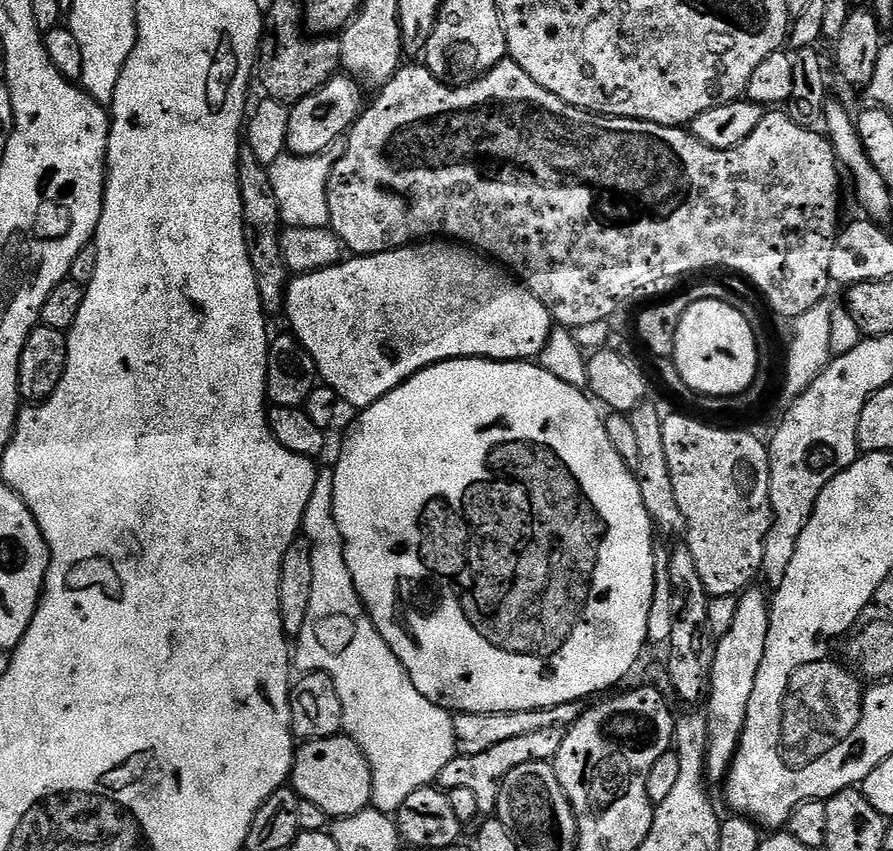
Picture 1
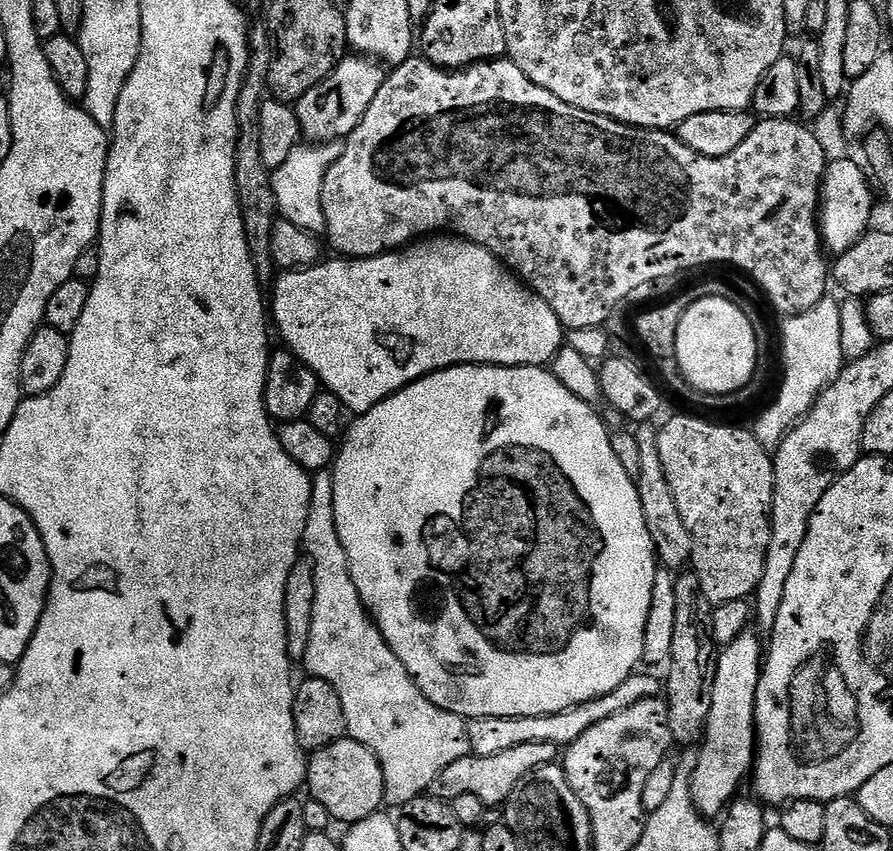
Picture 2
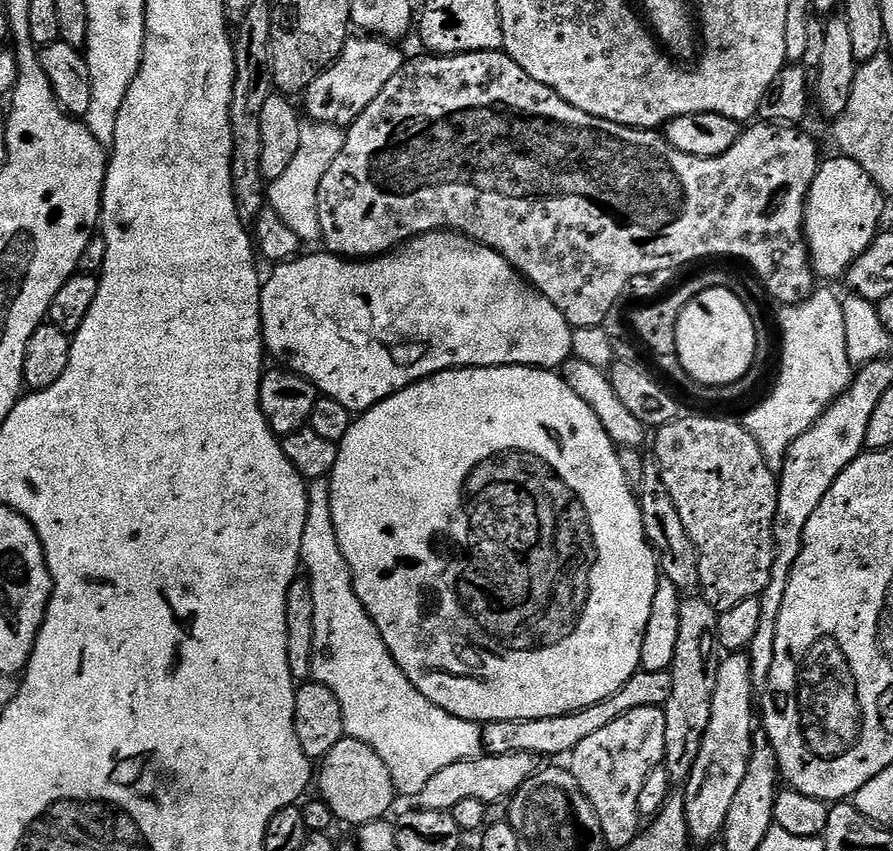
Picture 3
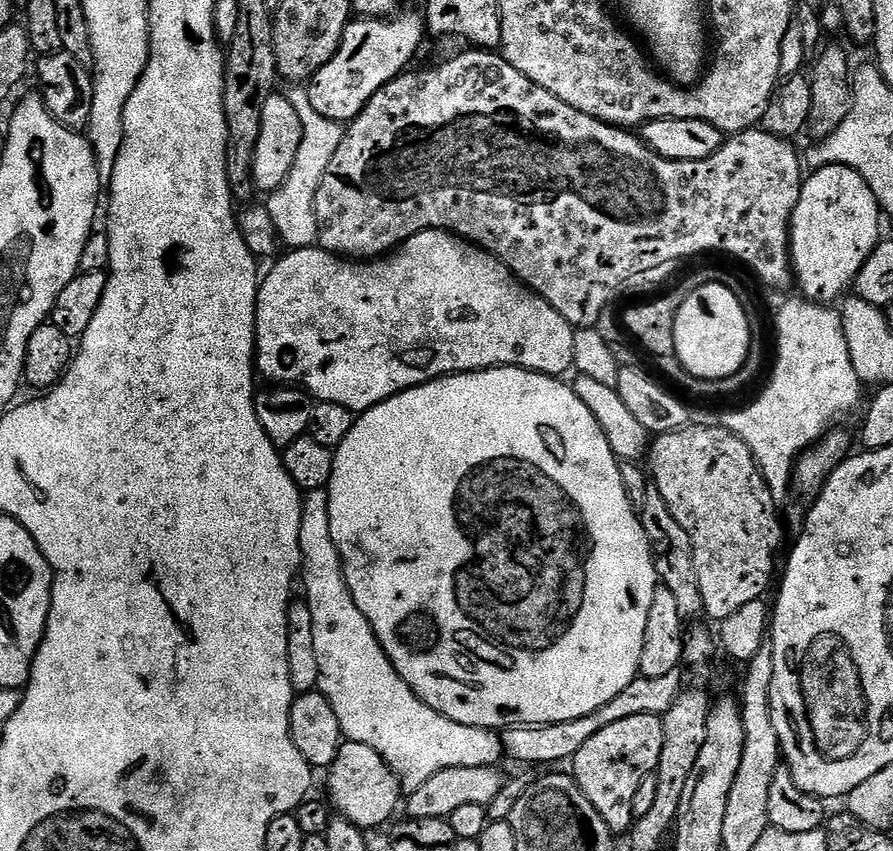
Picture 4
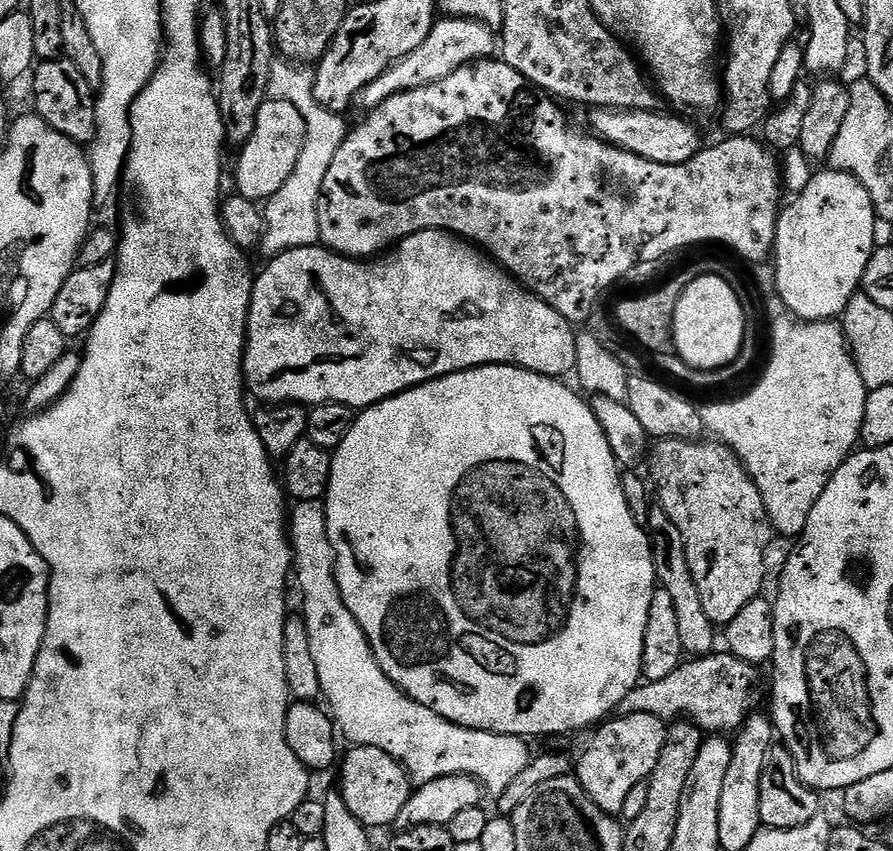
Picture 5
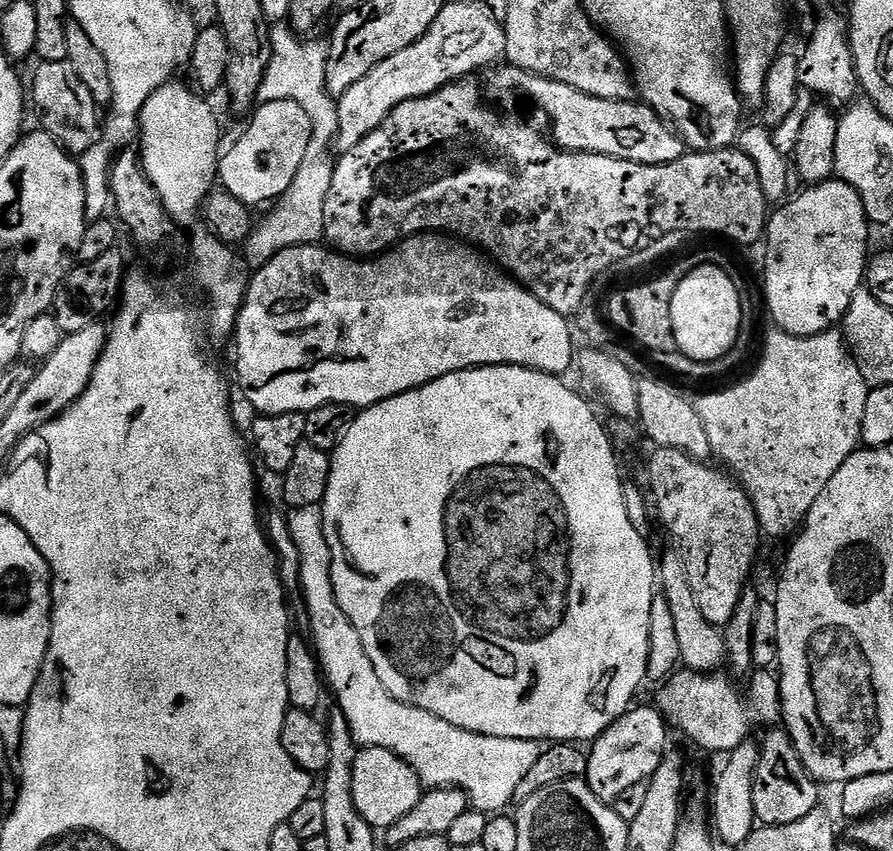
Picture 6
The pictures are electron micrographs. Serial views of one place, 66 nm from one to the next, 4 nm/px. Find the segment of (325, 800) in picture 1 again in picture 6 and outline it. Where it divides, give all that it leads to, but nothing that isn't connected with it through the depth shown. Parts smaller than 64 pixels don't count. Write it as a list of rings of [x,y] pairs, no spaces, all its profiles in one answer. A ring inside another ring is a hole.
[[[361,747],[352,763],[352,797],[358,814],[374,830],[387,830],[418,806],[422,785],[416,771],[390,750]]]

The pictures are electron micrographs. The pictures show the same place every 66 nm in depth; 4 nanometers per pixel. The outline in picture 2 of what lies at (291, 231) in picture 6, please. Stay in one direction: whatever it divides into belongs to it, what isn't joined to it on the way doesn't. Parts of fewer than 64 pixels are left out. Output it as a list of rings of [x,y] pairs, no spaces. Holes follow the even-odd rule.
[[[304,142],[294,150],[290,150],[290,158],[286,158],[286,162],[282,162],[282,166],[278,166],[272,172],[276,211],[283,219],[294,222],[294,226],[307,232],[317,234],[324,232],[326,218],[322,214],[322,182],[330,166],[338,162],[343,149],[343,143],[340,142],[325,144]]]

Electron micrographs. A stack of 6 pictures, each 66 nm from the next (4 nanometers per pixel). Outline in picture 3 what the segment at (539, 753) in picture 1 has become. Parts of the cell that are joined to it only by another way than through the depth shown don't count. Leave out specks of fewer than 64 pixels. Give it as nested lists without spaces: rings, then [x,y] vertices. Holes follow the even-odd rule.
[[[481,754],[474,760],[454,762],[454,766],[445,766],[422,786],[420,793],[415,796],[415,803],[422,810],[442,810],[451,812],[458,802],[465,798],[478,798],[483,804],[493,804],[499,800],[507,801],[535,772],[542,767],[541,757],[534,754],[502,754],[501,756],[489,756]]]

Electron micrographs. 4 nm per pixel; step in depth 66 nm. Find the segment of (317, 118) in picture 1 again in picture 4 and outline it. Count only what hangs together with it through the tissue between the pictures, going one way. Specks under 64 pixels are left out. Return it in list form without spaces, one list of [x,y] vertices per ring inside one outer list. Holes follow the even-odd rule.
[[[400,10],[387,18],[353,19],[342,34],[342,42],[334,58],[330,58],[330,62],[326,62],[326,66],[322,66],[322,70],[318,70],[318,74],[314,74],[307,85],[310,106],[314,106],[314,110],[318,110],[322,118],[330,118],[337,122],[355,120],[359,112],[368,105],[370,98],[378,94],[378,90],[382,90],[395,76],[400,75],[411,65],[408,63],[415,58],[424,36],[426,37],[426,21],[419,11],[403,12]]]

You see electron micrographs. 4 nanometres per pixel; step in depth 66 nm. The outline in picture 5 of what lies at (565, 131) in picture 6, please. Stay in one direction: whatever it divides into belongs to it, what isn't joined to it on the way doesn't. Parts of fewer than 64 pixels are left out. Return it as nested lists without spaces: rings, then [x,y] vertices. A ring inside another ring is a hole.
[[[598,108],[591,113],[591,131],[615,148],[621,148],[630,154],[638,154],[650,162],[659,164],[690,162],[690,158],[694,158],[702,151],[699,130],[694,125],[687,124],[684,121],[687,119],[683,115],[667,116],[666,113],[660,111],[625,112],[611,108]]]

